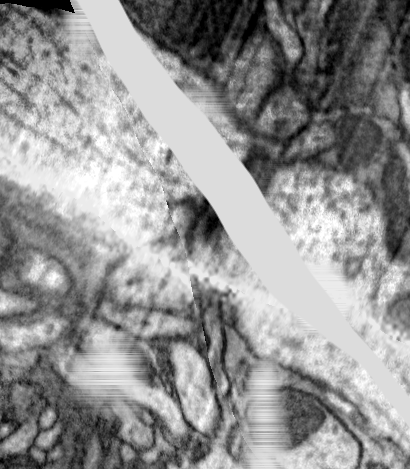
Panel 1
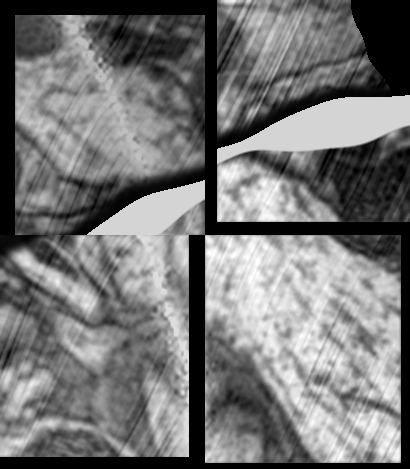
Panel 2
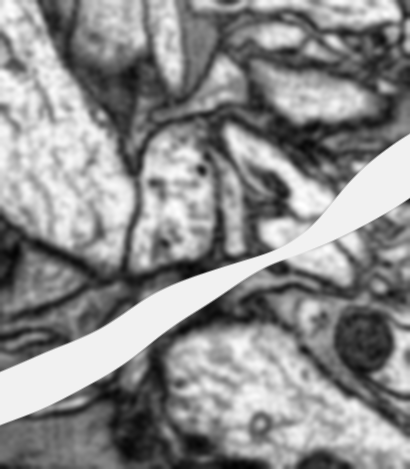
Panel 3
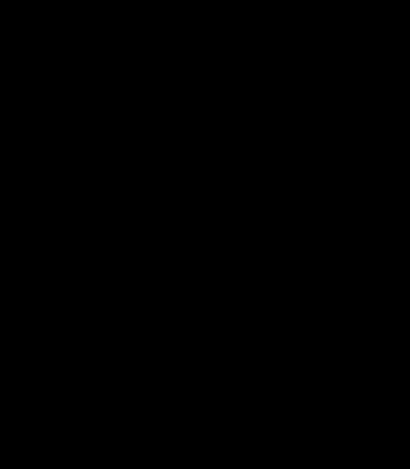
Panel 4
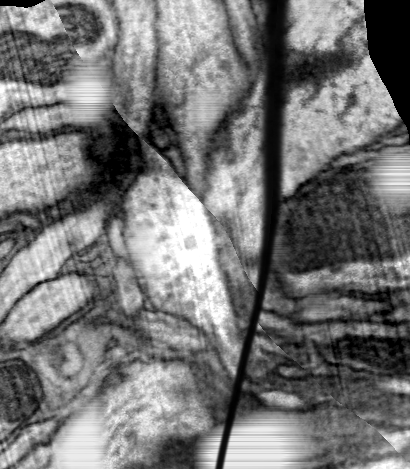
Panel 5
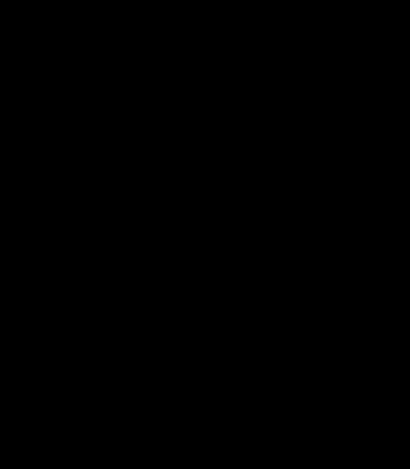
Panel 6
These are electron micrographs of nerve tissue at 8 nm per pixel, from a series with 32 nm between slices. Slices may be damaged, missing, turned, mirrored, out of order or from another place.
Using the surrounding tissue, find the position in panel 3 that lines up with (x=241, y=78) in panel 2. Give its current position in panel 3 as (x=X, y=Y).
(x=113, y=407)

